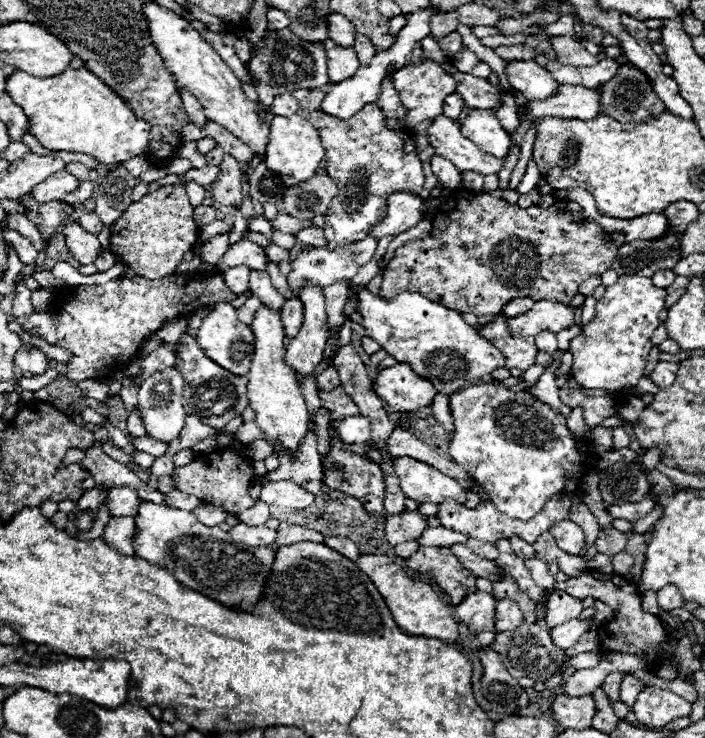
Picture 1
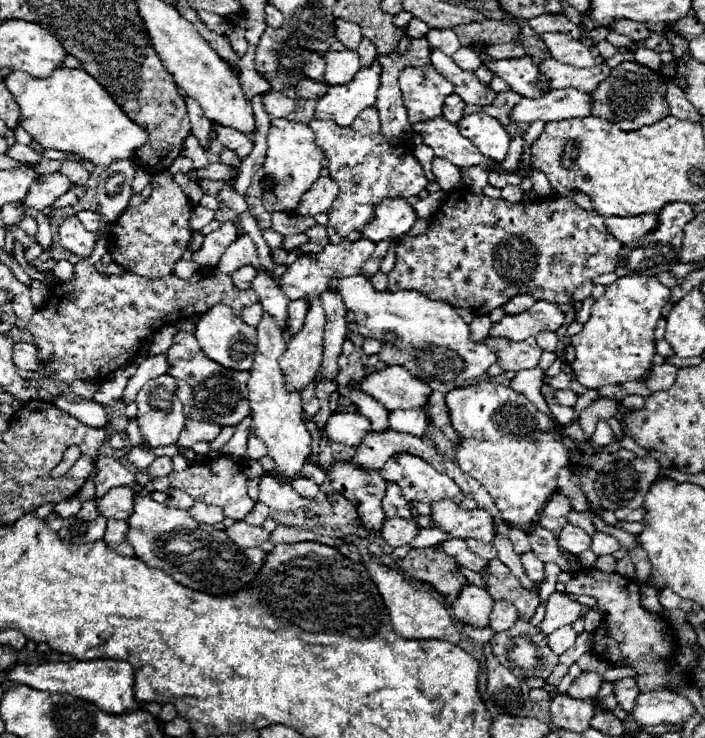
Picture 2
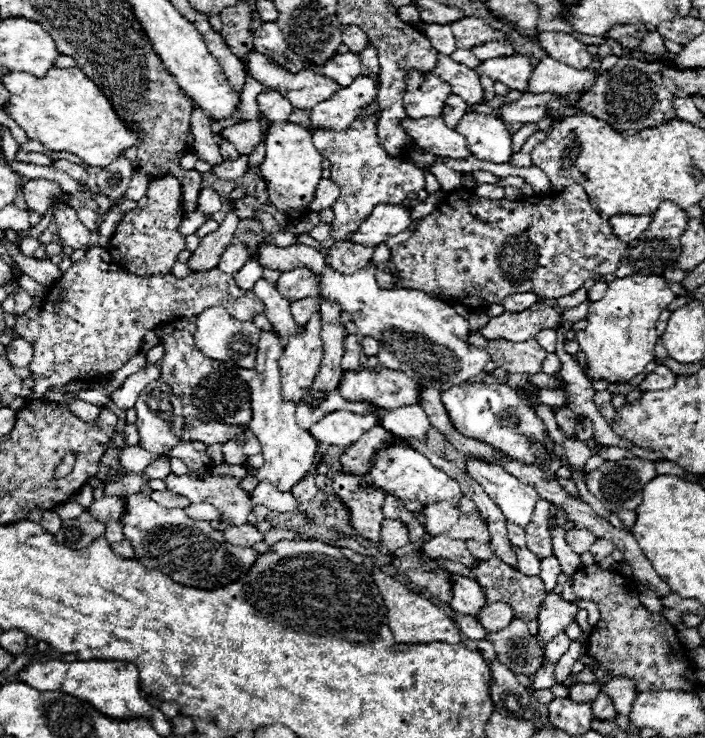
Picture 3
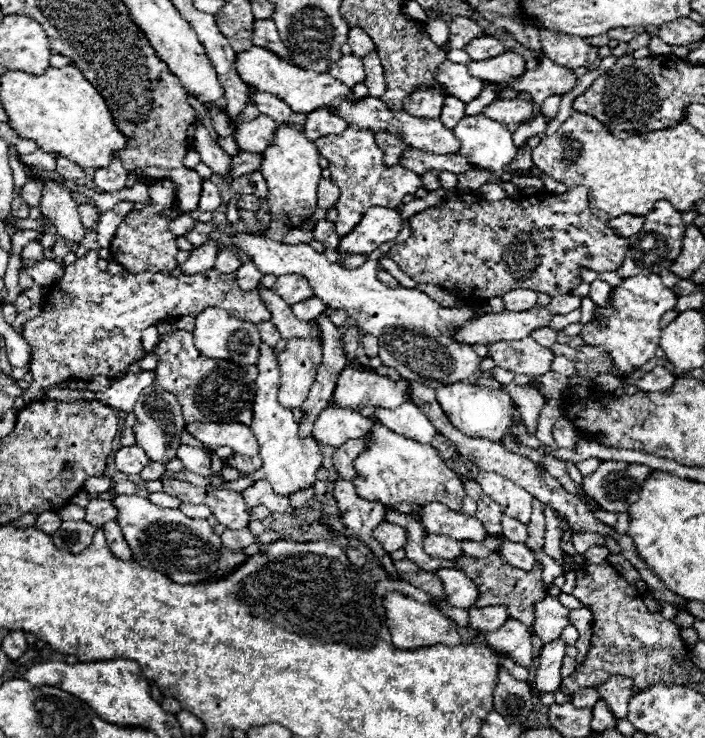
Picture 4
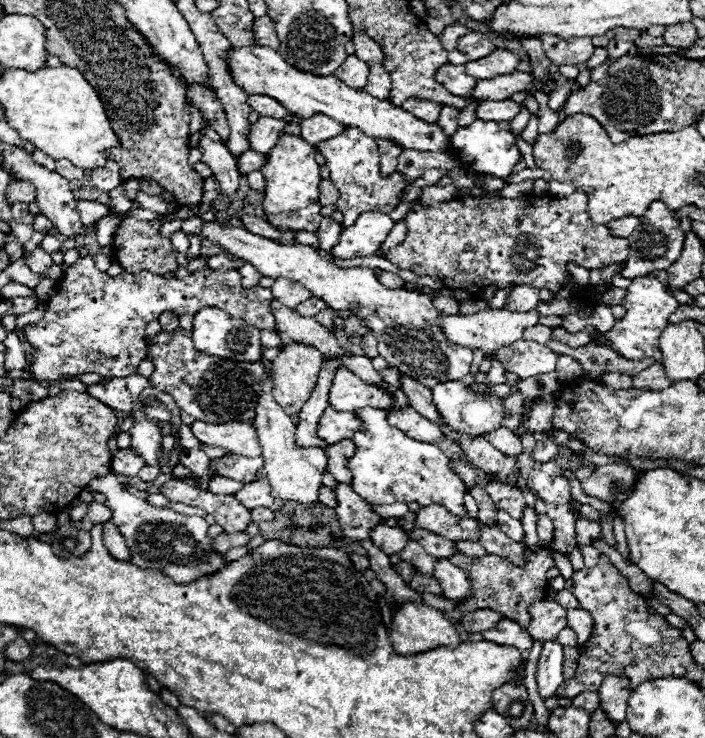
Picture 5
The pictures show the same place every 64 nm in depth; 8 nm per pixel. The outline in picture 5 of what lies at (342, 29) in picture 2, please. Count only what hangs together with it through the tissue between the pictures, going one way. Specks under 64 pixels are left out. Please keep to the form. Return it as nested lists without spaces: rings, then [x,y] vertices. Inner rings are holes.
[[[356,34],[352,42],[356,46],[356,56],[362,58],[366,64],[384,64],[384,52],[372,38]]]

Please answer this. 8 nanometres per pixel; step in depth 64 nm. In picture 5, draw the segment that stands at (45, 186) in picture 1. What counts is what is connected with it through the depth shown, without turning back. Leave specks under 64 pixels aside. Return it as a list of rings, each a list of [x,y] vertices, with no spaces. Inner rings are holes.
[[[12,180],[8,190],[6,190],[6,200],[8,204],[12,206],[14,202],[34,202],[36,200],[36,190],[32,184],[26,184],[26,182],[16,182]]]

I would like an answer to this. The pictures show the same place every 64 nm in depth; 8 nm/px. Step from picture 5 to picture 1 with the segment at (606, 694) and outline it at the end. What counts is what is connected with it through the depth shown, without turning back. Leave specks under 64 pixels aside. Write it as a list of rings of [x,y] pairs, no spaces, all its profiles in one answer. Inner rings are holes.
[[[626,676],[620,684],[620,702],[624,702],[628,708],[632,708],[636,702],[636,696],[642,692],[642,688],[644,688],[644,684],[638,678]]]

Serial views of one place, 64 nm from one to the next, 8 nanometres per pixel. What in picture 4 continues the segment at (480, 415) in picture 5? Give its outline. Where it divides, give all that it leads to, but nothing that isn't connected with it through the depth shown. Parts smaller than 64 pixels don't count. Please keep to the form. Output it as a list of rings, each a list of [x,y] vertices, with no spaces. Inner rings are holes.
[[[446,384],[436,388],[436,400],[440,408],[446,412],[448,420],[462,434],[470,437],[488,438],[498,442],[504,434],[508,434],[508,424],[512,416],[512,398],[498,388],[472,386],[472,384]]]

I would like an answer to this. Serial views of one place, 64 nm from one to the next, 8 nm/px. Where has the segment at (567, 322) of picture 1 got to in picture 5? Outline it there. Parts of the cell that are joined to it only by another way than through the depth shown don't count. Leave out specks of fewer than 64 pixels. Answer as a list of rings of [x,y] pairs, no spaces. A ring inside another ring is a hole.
[[[482,310],[476,314],[456,314],[456,316],[448,316],[442,314],[438,316],[438,324],[442,324],[442,332],[446,332],[446,340],[450,340],[450,344],[462,344],[464,348],[474,348],[474,350],[482,350],[484,354],[494,352],[500,346],[508,346],[516,340],[522,338],[524,328],[538,324],[538,312],[510,312],[510,310]]]

